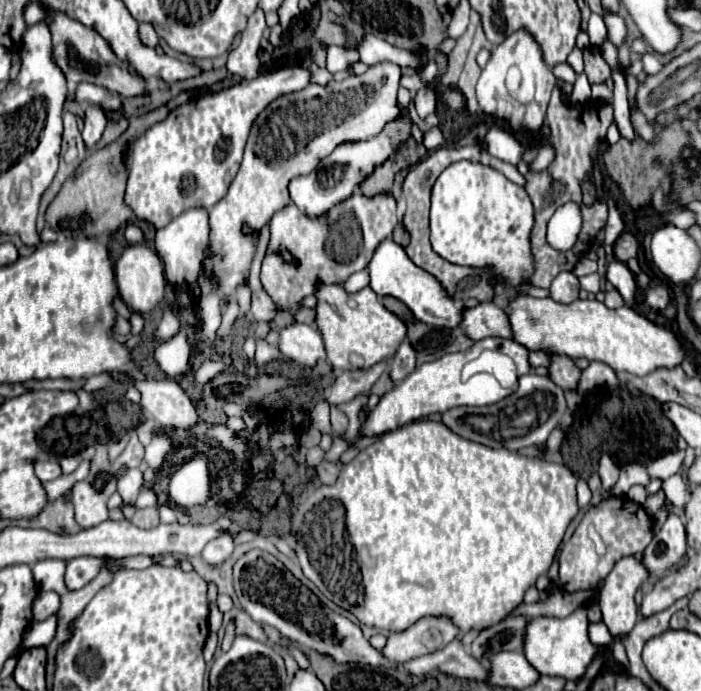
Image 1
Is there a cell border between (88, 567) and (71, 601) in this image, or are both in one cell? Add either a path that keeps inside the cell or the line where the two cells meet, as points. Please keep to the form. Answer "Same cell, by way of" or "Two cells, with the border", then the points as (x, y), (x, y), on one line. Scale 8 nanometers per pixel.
Two cells, with the border (66, 589), (71, 591), (81, 590), (96, 578), (100, 570), (110, 567)

